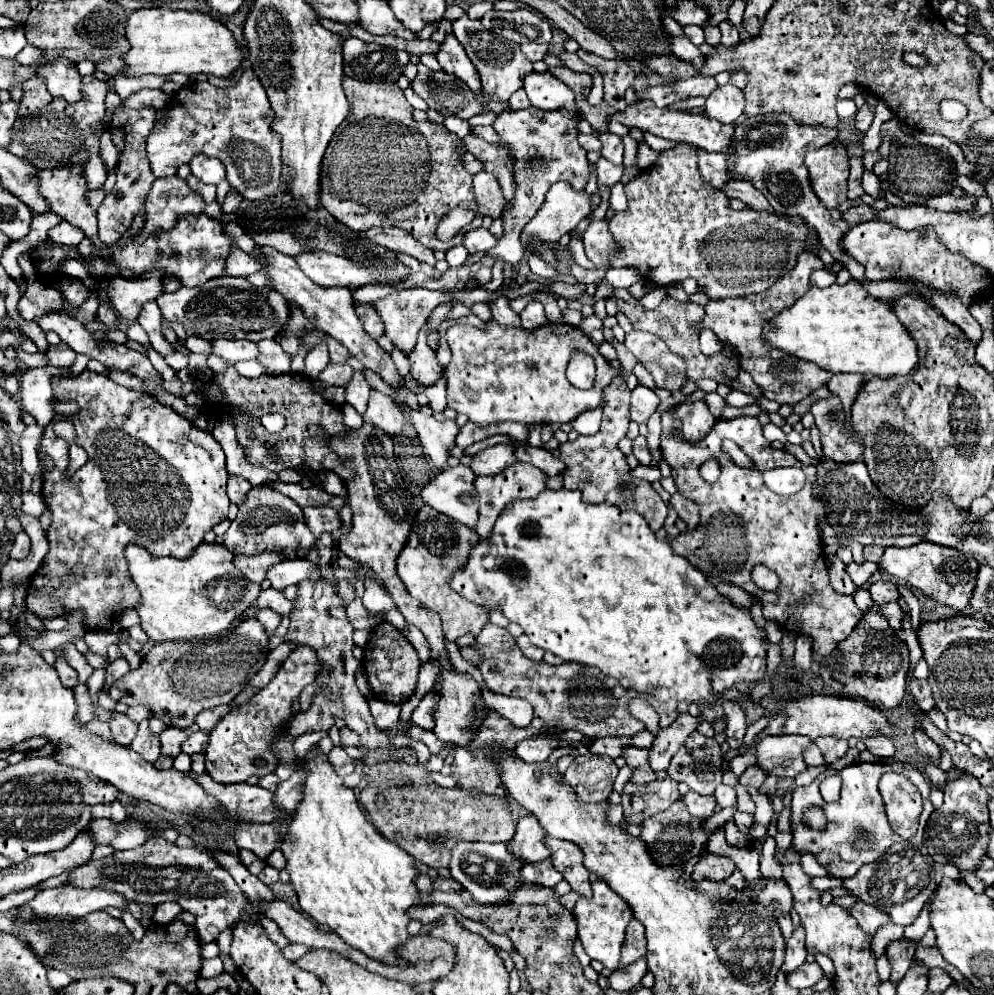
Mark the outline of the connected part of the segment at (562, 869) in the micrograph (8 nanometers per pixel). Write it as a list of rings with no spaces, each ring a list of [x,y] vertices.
[[[546,836],[544,844],[552,850],[552,862],[554,868],[564,876],[564,880],[572,886],[572,890],[576,890],[580,896],[590,898],[592,890],[590,890],[590,880],[588,880],[588,872],[584,866],[584,854],[582,850],[570,841],[550,838]]]

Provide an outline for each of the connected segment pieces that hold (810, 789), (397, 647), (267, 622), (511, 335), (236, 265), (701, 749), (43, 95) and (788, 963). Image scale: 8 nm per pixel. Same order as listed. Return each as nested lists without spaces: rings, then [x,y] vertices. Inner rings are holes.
[[[854,762],[850,766],[846,766],[840,772],[834,770],[826,770],[822,772],[810,786],[802,786],[802,788],[794,788],[792,790],[792,842],[796,846],[796,850],[806,850],[810,854],[816,856],[816,860],[824,866],[830,868],[830,872],[836,878],[850,878],[858,872],[860,866],[876,862],[880,856],[884,856],[888,852],[890,846],[894,846],[896,842],[902,842],[902,838],[890,828],[888,818],[886,818],[886,810],[884,810],[884,802],[882,796],[878,792],[878,780],[882,774],[886,772],[900,772],[904,776],[908,776],[920,790],[922,800],[924,800],[924,812],[920,816],[920,830],[912,840],[920,840],[922,842],[922,834],[924,834],[924,826],[934,810],[932,802],[930,802],[930,782],[928,778],[910,762],[876,762],[876,764],[866,764],[866,762]],[[832,774],[840,774],[842,778],[842,796],[838,802],[824,802],[824,798],[820,796],[820,782],[826,776]],[[810,806],[820,806],[826,814],[826,826],[822,830],[810,828],[804,822],[804,808]]]
[[[382,622],[372,630],[370,642],[364,652],[362,668],[368,676],[372,694],[384,702],[394,702],[402,704],[414,694],[414,684],[418,680],[418,670],[420,670],[420,658],[414,650],[414,646],[402,636],[400,630],[396,630],[392,624]]]
[[[260,608],[260,610],[256,612],[256,618],[258,618],[258,620],[260,620],[260,624],[266,628],[266,636],[272,636],[272,634],[274,634],[274,630],[278,628],[280,620],[282,620],[282,616],[280,616],[278,612],[268,610],[268,608]]]
[[[488,320],[484,330],[454,324],[448,328],[448,344],[452,350],[452,360],[444,370],[448,380],[448,406],[458,414],[466,414],[478,426],[508,420],[528,426],[572,422],[582,412],[594,410],[600,404],[602,388],[614,376],[608,360],[590,338],[580,328],[564,322],[550,322],[536,332],[500,326],[496,320]],[[574,352],[590,354],[596,362],[596,378],[590,390],[574,388],[566,380],[566,366]],[[530,364],[536,364],[536,368]]]
[[[238,250],[230,254],[230,260],[226,260],[226,274],[230,276],[240,276],[240,278],[248,278],[254,272],[258,272],[262,266],[258,264],[258,260],[254,256],[248,256],[246,252]]]
[[[692,732],[682,750],[678,750],[668,766],[668,776],[676,782],[688,784],[692,792],[702,796],[714,794],[722,782],[722,752],[714,738]]]
[[[40,78],[28,80],[26,88],[24,88],[24,98],[20,100],[20,116],[34,114],[50,102],[52,102],[52,94],[46,90],[44,80],[40,80]]]
[[[802,924],[794,928],[792,936],[786,940],[786,960],[784,960],[784,972],[798,968],[806,960],[806,948],[804,948],[804,928]]]

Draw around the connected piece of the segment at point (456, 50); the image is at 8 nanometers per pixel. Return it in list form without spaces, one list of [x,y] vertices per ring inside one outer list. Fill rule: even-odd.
[[[450,34],[440,50],[440,66],[444,72],[460,78],[474,94],[482,94],[482,84],[480,84],[480,74],[474,68],[474,64],[470,62],[470,58],[466,56],[462,44],[458,44],[458,40],[454,38],[454,34]]]

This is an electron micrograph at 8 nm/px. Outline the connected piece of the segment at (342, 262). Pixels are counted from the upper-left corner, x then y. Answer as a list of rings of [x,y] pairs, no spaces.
[[[304,252],[294,256],[298,268],[316,284],[320,286],[364,286],[376,284],[376,278],[368,274],[360,264],[326,254],[326,252]]]

